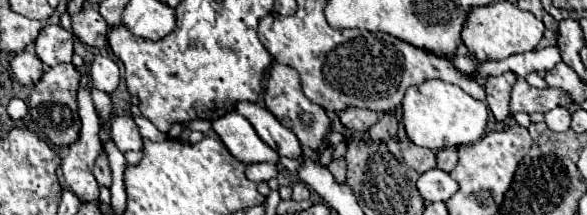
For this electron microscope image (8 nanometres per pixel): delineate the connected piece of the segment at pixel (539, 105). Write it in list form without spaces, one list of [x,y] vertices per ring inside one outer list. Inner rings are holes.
[[[517,79],[511,91],[511,113],[545,113],[555,109],[557,105],[569,107],[571,99],[565,95],[565,91],[557,91],[553,87],[547,89],[535,89],[525,79]]]

